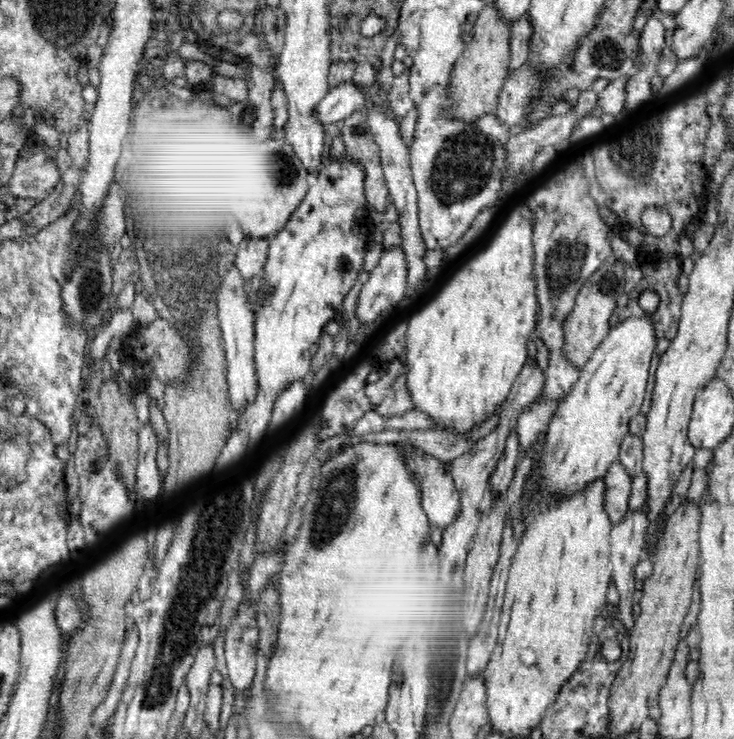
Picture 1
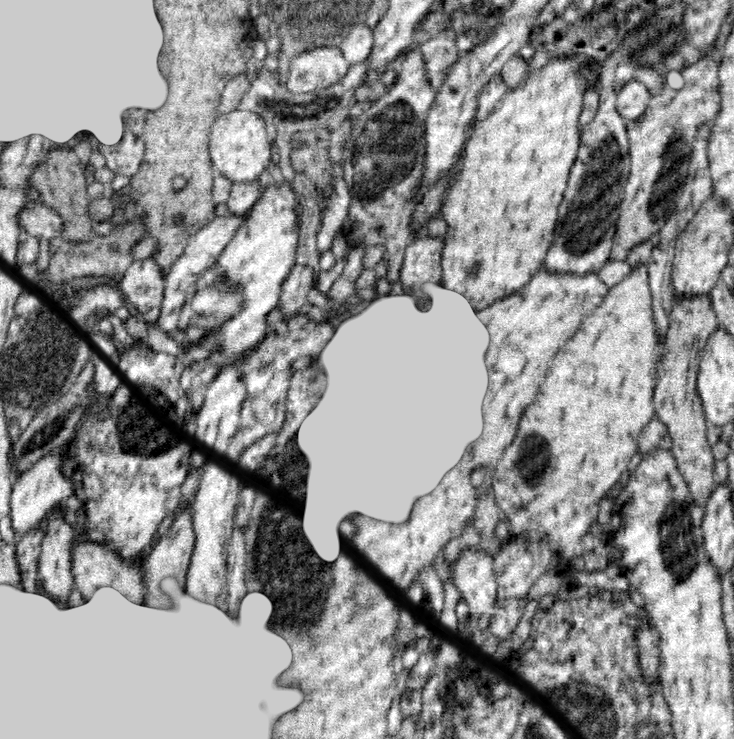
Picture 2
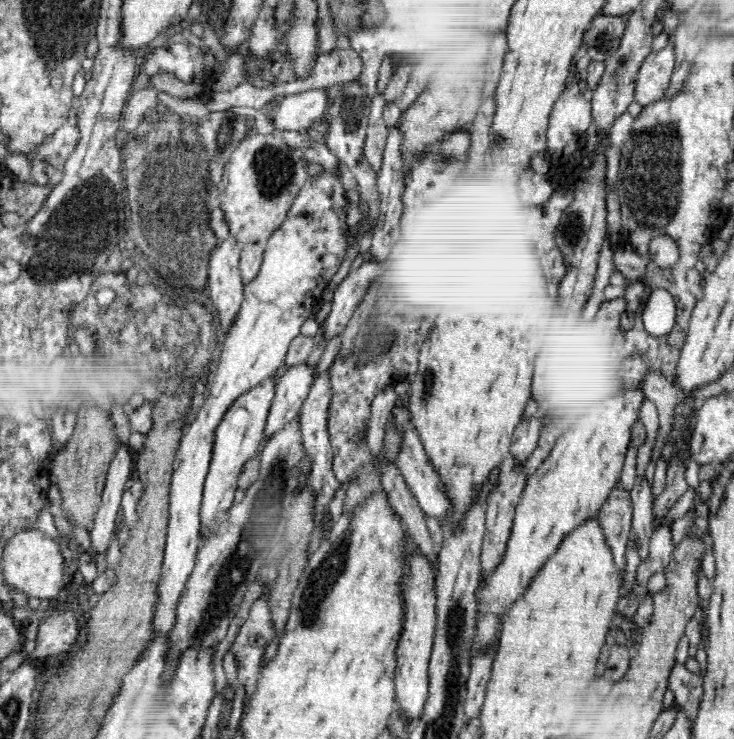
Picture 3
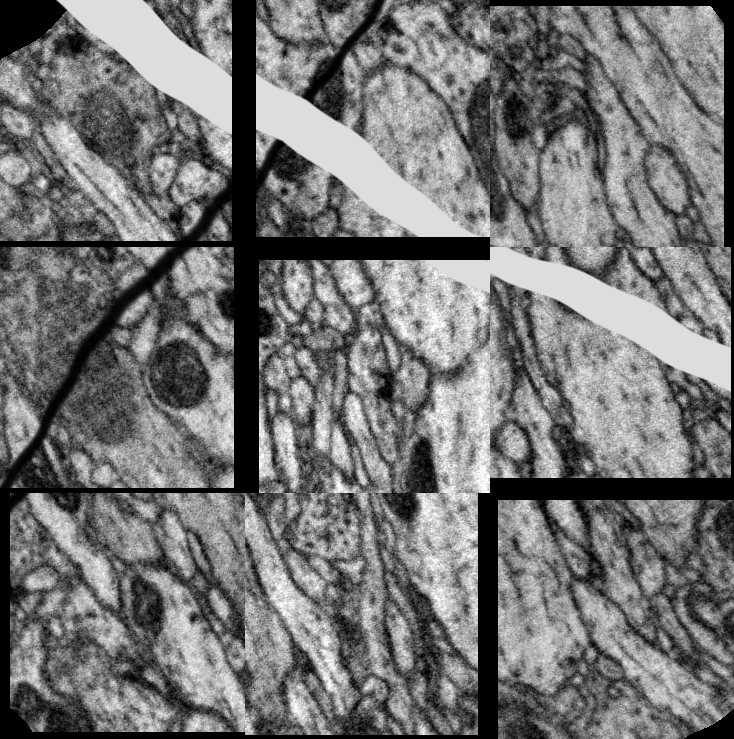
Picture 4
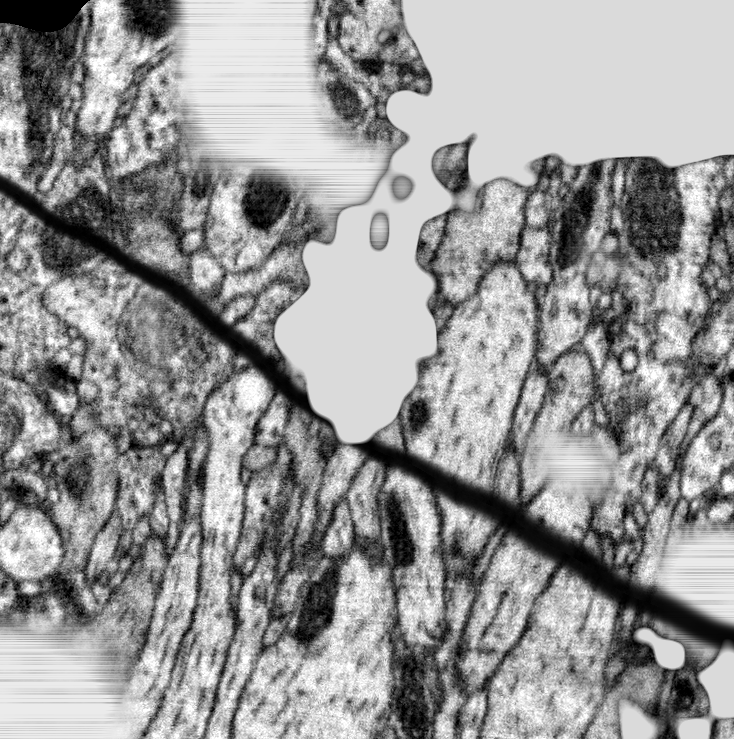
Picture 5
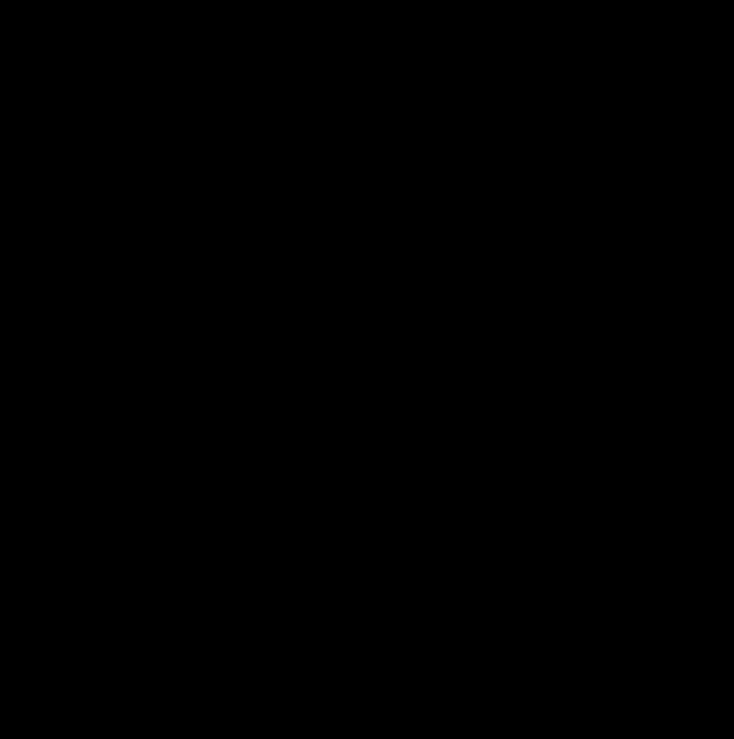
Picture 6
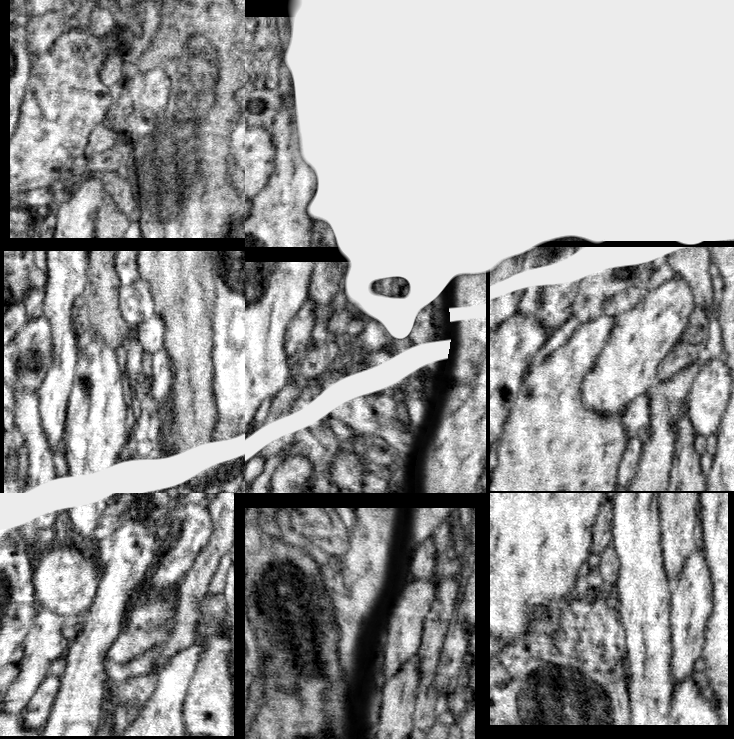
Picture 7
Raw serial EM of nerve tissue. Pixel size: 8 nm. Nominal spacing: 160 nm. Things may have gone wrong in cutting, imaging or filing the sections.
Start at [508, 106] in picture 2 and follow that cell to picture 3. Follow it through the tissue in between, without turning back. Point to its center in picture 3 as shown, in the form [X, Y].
[476, 373]

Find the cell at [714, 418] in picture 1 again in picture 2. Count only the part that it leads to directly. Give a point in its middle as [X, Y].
[720, 381]

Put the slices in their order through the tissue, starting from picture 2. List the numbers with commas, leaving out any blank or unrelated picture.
2, 7, 4, 1, 3, 5

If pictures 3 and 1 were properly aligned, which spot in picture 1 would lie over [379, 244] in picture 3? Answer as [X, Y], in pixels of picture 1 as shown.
[392, 260]

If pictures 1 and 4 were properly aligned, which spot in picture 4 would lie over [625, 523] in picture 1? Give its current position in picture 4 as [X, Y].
[679, 304]

